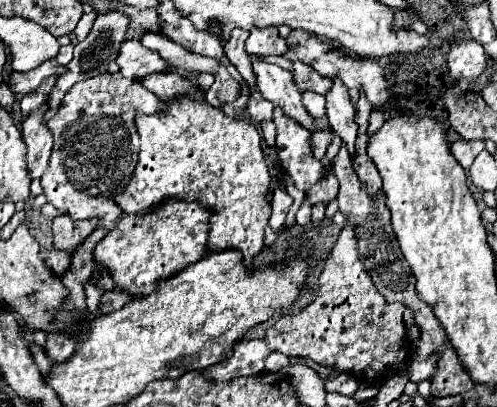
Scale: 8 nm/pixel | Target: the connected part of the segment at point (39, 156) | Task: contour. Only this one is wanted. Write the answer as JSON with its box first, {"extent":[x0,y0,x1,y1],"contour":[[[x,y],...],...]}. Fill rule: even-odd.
{"extent":[21,104,53,178],"contour":[[[43,104],[39,110],[31,112],[29,118],[21,124],[23,142],[27,144],[25,162],[27,162],[27,172],[31,178],[41,178],[49,166],[53,136],[49,132],[49,128],[41,124],[41,116],[45,110],[47,110],[47,104]]]}

